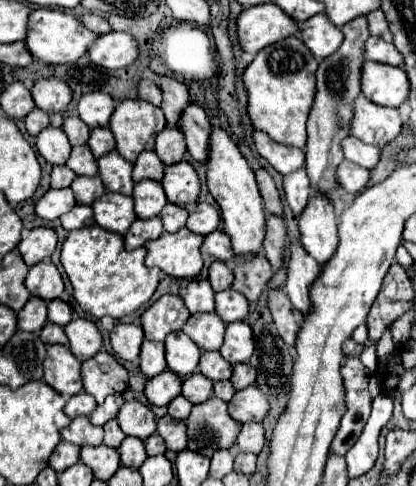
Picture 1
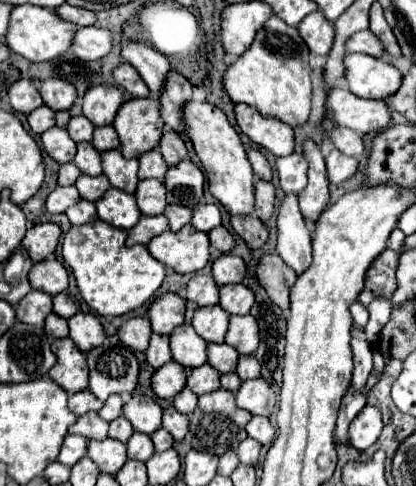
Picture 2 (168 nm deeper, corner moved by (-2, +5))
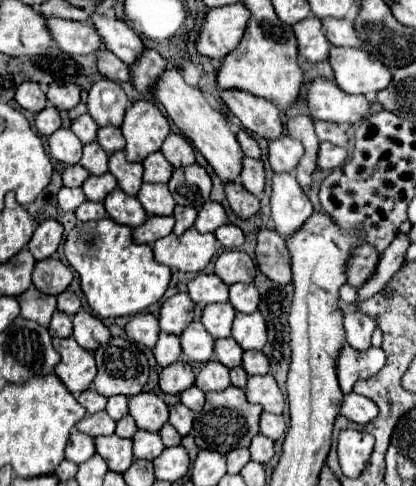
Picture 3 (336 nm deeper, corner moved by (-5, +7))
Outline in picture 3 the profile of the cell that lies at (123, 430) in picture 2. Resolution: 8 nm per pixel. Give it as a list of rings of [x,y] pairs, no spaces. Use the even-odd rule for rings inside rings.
[[[124,416],[122,420],[116,422],[116,436],[120,436],[120,438],[132,438],[136,430],[138,430],[138,426],[132,416]]]

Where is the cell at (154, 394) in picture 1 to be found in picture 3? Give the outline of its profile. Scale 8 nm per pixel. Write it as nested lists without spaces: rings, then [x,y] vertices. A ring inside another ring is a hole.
[[[178,360],[170,366],[166,366],[162,372],[160,372],[160,388],[162,392],[166,394],[180,394],[184,392],[186,388],[194,386],[194,372],[192,372],[192,366],[184,360]]]

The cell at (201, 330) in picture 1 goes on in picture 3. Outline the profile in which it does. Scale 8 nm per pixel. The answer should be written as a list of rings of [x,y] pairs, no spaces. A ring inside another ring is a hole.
[[[230,302],[224,304],[208,304],[202,312],[202,324],[214,338],[228,338],[232,332],[236,310]]]

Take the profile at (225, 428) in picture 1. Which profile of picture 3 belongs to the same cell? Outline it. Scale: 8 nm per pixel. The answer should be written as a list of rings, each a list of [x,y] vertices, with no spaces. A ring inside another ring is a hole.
[[[228,386],[222,392],[208,392],[206,394],[206,404],[202,408],[202,414],[196,416],[196,424],[194,424],[192,434],[194,434],[196,444],[200,448],[228,454],[234,448],[240,448],[240,446],[248,448],[250,446],[250,440],[260,432],[260,428],[258,428],[260,414],[262,414],[262,408],[256,404],[250,404],[246,400],[246,394],[242,388]]]

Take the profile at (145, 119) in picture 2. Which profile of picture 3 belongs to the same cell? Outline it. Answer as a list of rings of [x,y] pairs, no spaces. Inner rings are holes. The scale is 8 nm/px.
[[[140,100],[134,102],[124,116],[122,134],[126,138],[126,160],[142,162],[148,154],[158,152],[166,136],[170,134],[170,126],[166,116],[154,102]]]

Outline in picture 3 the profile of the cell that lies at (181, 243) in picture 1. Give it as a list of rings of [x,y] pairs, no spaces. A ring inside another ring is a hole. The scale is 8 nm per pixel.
[[[196,228],[186,230],[182,236],[170,234],[156,240],[154,258],[160,264],[178,268],[182,272],[202,272],[216,252],[216,236],[200,234]]]

